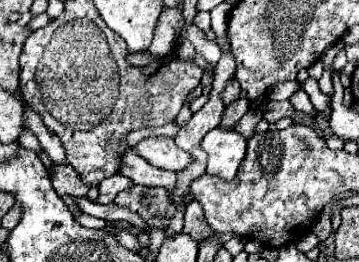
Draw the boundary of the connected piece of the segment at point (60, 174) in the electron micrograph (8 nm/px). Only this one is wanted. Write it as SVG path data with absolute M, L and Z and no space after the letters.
M63 163L61 165L51 165L49 179L51 179L53 189L59 195L67 193L67 195L73 195L73 197L85 197L87 191L89 191L89 187L79 181L79 175L75 171L71 171L71 167L67 163L65 165Z

